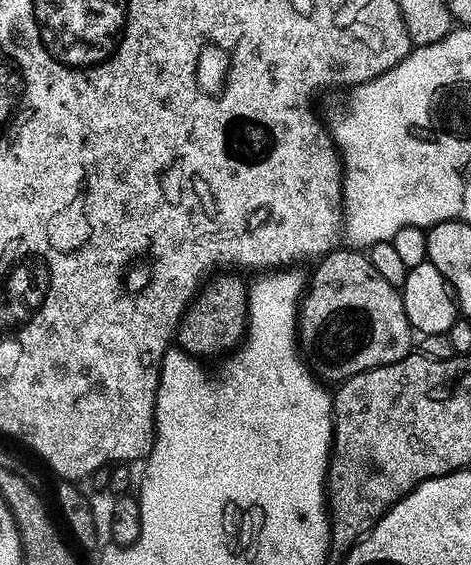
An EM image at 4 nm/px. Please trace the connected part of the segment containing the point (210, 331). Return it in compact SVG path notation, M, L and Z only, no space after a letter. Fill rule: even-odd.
M218 277L206 287L205 293L198 299L197 305L186 315L187 335L181 343L182 349L196 359L219 358L237 350L247 333L247 291L239 278Z

